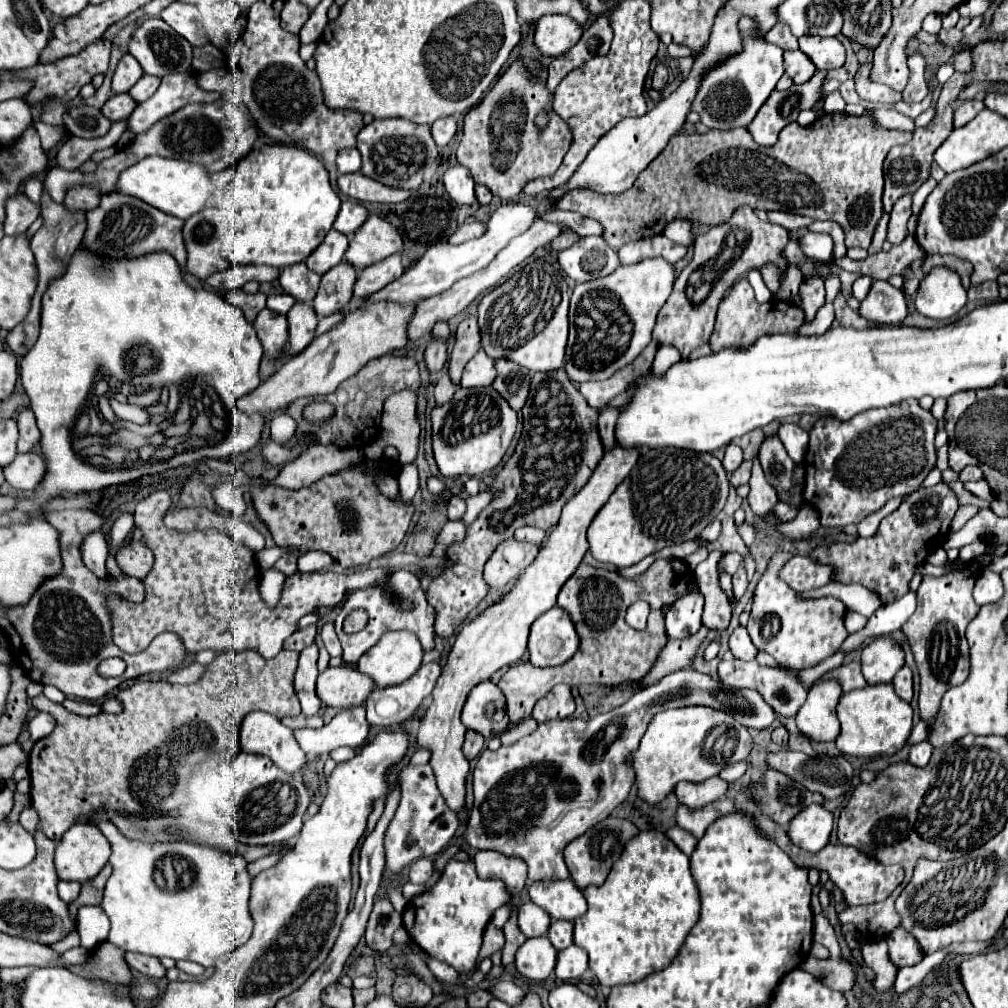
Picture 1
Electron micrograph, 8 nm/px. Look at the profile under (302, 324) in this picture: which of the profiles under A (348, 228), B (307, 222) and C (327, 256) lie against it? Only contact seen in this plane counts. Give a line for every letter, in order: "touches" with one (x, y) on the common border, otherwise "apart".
A: apart
B: apart
C: apart

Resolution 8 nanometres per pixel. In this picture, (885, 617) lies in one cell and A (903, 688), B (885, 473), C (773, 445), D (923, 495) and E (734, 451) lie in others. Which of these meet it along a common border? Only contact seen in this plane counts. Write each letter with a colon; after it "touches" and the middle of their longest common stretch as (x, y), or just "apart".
A: apart
B: apart
C: apart
D: touches (895, 599)
E: apart

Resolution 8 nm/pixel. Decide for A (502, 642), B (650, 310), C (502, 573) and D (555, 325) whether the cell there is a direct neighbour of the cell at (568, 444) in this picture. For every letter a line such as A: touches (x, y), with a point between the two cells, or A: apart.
A: touches (577, 492)
B: touches (569, 377)
C: touches (487, 561)
D: touches (548, 371)

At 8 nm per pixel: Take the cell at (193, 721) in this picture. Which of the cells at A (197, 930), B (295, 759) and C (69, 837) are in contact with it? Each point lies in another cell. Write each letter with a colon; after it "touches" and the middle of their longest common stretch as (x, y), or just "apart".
A: touches (82, 815)
B: touches (249, 712)
C: touches (65, 832)

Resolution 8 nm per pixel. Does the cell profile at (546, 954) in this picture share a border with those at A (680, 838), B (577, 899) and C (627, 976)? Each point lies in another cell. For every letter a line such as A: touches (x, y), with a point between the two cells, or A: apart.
A: apart
B: apart
C: apart

